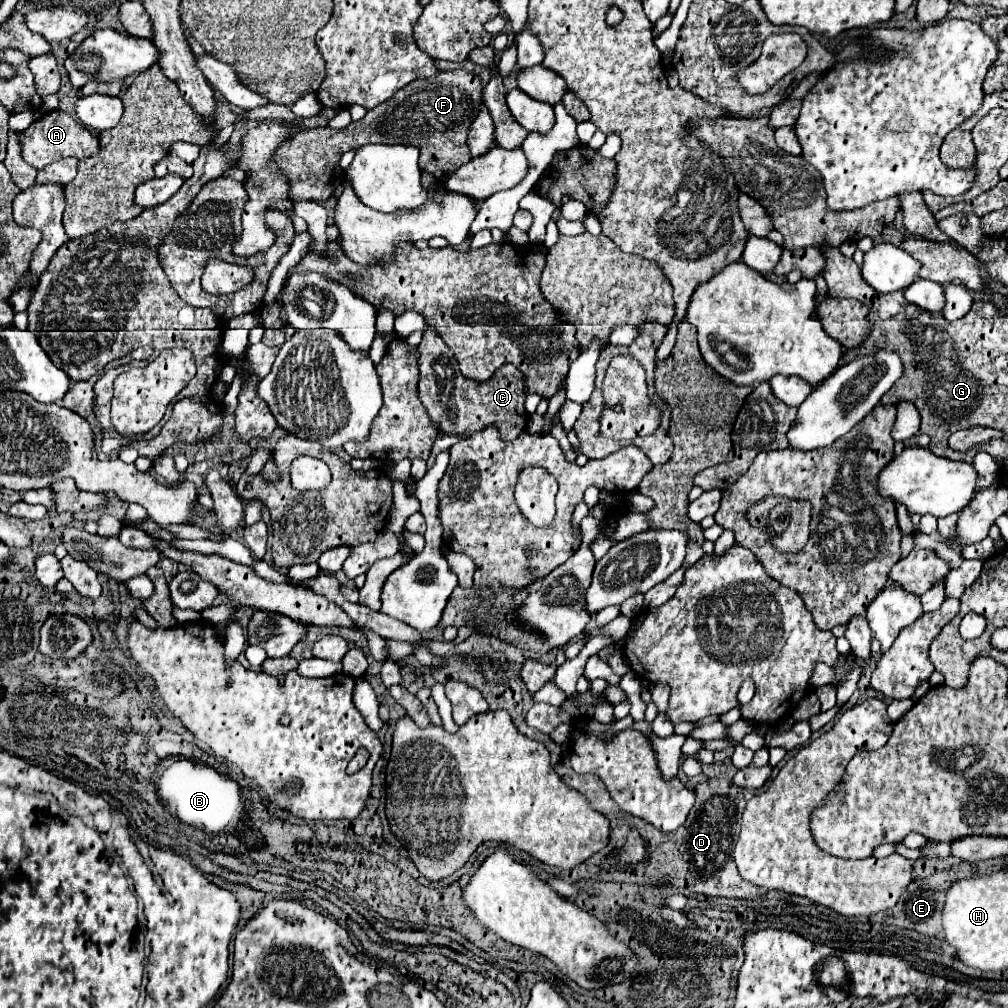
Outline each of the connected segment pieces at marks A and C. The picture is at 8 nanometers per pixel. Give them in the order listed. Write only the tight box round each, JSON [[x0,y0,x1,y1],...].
[[20,110,100,170],[420,330,528,440]]

